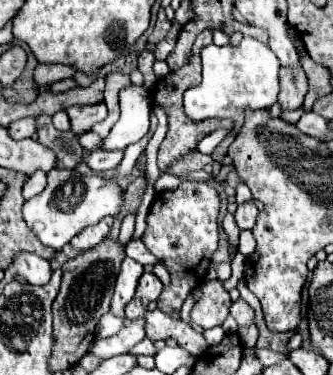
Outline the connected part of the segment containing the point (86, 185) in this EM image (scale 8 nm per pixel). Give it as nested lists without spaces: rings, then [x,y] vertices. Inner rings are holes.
[[[49,171],[47,173],[47,189],[37,197],[25,201],[23,217],[33,233],[43,241],[43,245],[61,251],[77,233],[85,227],[101,221],[105,215],[117,215],[123,205],[121,187],[115,179],[103,179],[97,173],[89,177],[81,177],[73,171]]]

